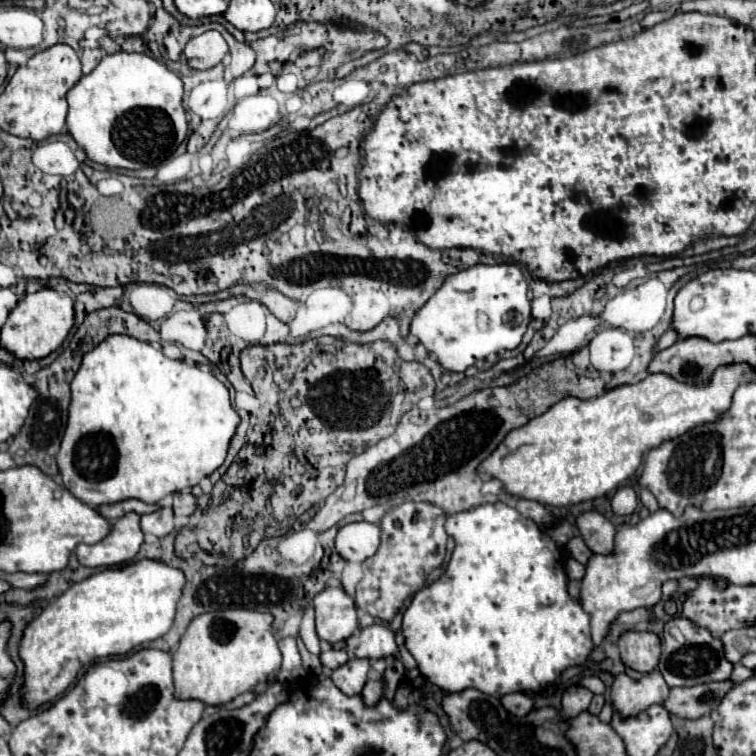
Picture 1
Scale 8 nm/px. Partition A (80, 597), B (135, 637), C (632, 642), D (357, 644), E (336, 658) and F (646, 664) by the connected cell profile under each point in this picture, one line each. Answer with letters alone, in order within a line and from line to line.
A B
C F
D
E

